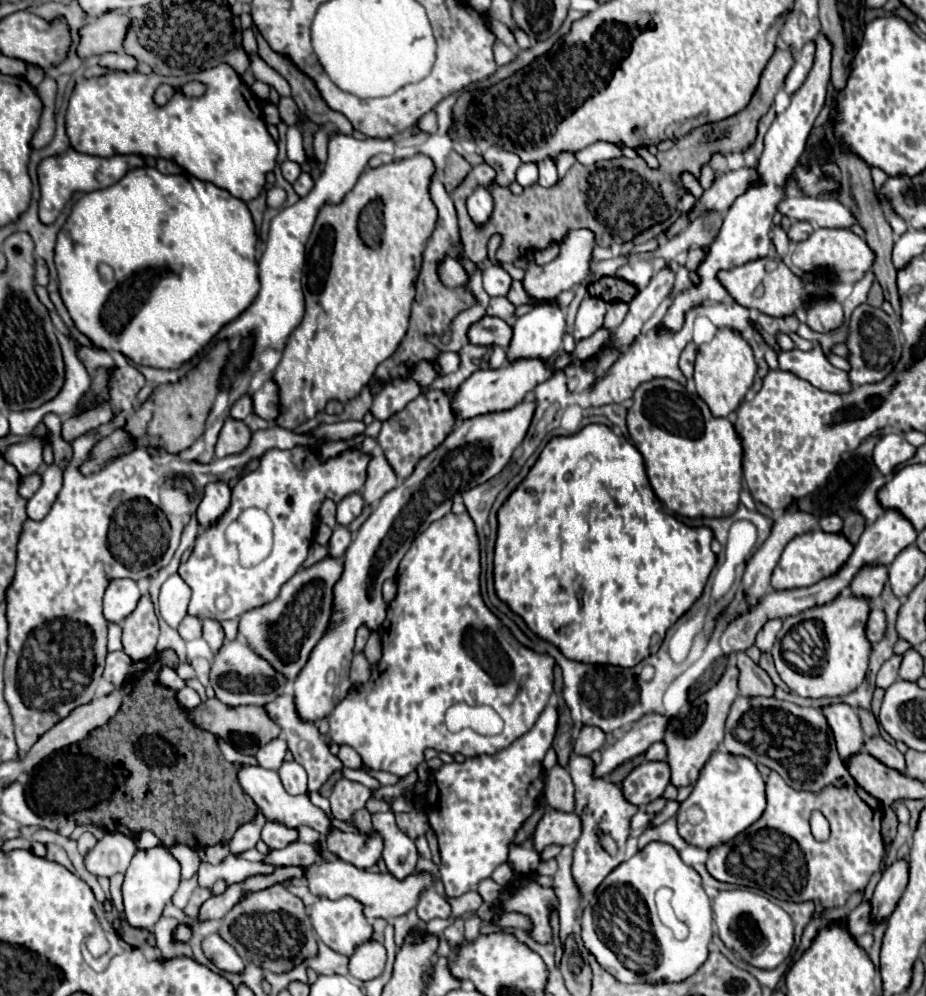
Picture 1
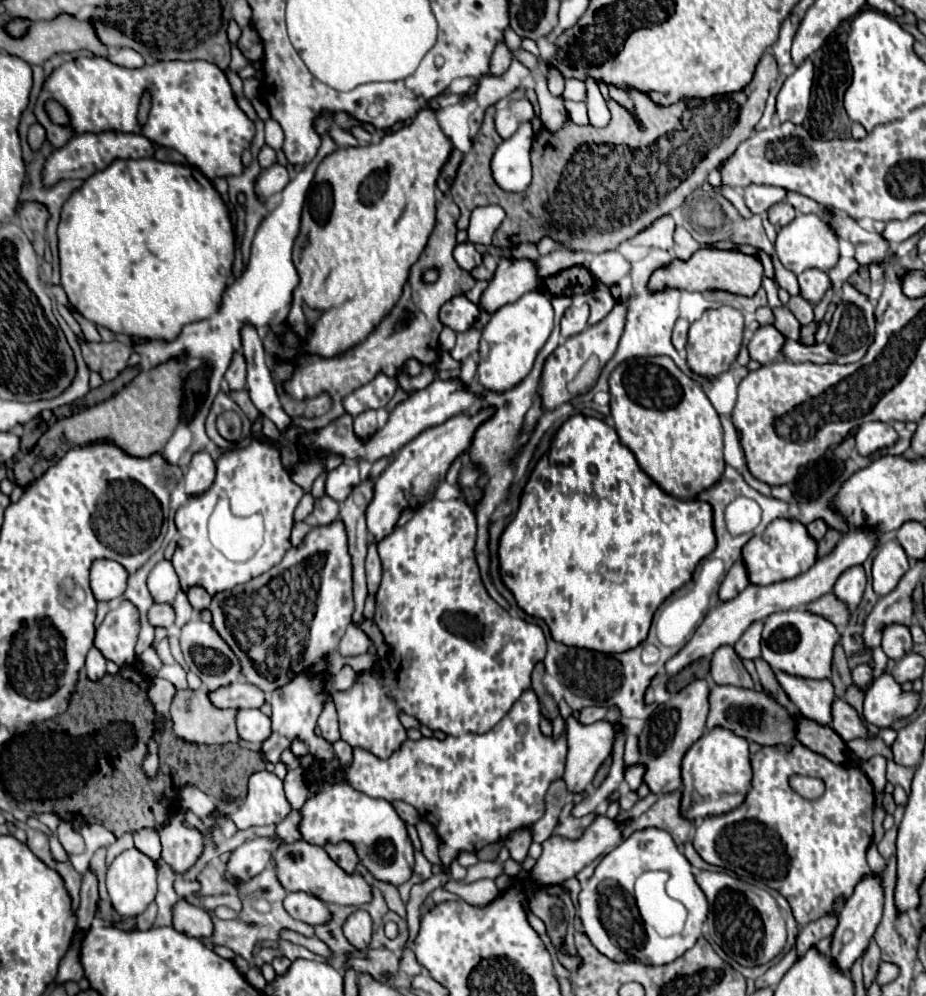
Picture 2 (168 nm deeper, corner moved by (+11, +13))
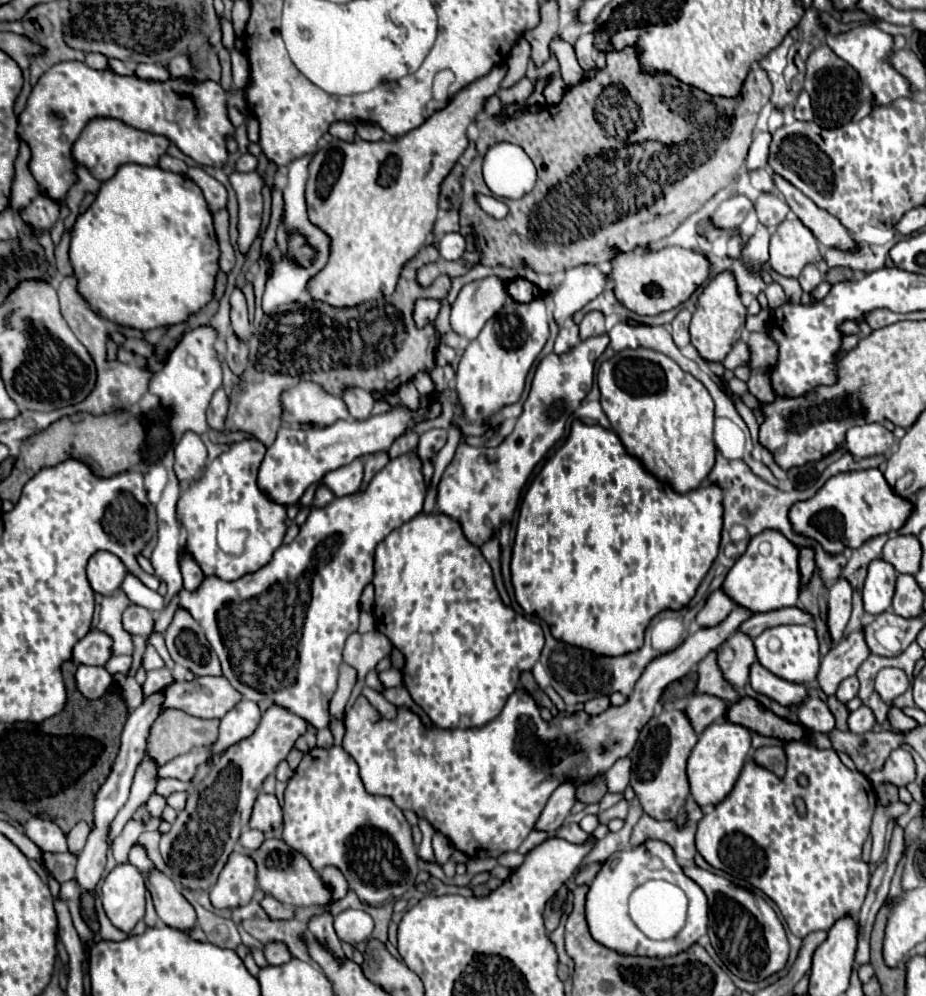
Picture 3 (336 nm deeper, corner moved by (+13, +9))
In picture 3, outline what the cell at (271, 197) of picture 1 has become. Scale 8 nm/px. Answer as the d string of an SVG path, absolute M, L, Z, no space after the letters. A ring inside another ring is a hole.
M189 167L187 177L193 179L201 187L201 191L203 191L203 195L205 195L205 199L207 199L207 203L209 203L213 213L227 205L227 191L225 191L225 187L217 179L213 179L211 175L207 175L201 167Z

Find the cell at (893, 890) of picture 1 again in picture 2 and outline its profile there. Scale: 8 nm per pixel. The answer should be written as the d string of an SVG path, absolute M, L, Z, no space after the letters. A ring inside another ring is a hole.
M867 875L865 879L861 879L861 883L855 887L855 893L849 897L849 901L845 903L845 907L839 913L839 923L833 931L833 941L831 941L831 959L835 961L837 971L841 973L849 973L851 965L855 963L855 959L859 959L867 945L869 939L875 933L875 927L881 921L881 913L883 913L883 885L881 885L881 877L875 875Z

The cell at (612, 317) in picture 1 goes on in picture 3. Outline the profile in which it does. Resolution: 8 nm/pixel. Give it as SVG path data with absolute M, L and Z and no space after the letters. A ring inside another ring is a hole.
M589 311L581 321L581 339L605 333L605 315L601 311Z

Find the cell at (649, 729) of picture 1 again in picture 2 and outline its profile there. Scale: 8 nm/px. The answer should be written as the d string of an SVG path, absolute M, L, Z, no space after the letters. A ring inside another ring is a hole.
M571 715L567 719L567 743L569 753L563 781L571 793L583 793L593 781L595 771L611 753L613 727L607 719L583 725Z

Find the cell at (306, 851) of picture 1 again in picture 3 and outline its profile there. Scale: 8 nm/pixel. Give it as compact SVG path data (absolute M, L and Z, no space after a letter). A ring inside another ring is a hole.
M233 851L217 883L211 887L211 903L217 909L247 905L257 887L257 863L245 851Z

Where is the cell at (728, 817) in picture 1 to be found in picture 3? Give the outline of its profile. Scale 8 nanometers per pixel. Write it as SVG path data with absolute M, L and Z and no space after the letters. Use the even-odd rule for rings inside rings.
M731 721L723 723L713 723L699 735L697 745L693 747L689 761L687 761L687 777L689 777L689 787L695 803L699 807L707 805L717 805L721 803L729 791L733 789L743 763L747 759L747 753L751 751L751 733L743 725L735 725Z

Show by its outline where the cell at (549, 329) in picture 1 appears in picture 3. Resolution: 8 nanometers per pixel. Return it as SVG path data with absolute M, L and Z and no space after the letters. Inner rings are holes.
M509 299L499 315L493 315L477 339L473 339L459 363L455 387L463 405L461 417L469 423L481 423L487 415L493 415L503 405L515 403L523 389L527 373L541 353L545 341L549 339L549 319L543 299L533 299L531 303L519 303Z

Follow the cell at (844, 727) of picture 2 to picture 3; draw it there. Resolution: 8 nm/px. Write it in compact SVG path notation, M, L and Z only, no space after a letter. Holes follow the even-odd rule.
M809 695L801 707L797 707L801 723L817 733L831 733L835 729L835 717L827 703L817 695Z

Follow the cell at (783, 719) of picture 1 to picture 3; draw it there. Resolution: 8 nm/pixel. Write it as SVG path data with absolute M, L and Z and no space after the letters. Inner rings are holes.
M697 695L689 701L689 705L685 707L687 717L691 719L691 725L695 727L695 733L701 735L705 727L709 727L711 723L723 721L727 717L727 707L729 703L715 697L715 695Z

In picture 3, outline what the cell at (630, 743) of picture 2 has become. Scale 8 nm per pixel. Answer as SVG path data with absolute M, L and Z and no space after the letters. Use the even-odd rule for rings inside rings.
M623 757L617 759L615 765L605 773L605 783L611 793L623 793L629 785L629 773L631 773L631 759Z

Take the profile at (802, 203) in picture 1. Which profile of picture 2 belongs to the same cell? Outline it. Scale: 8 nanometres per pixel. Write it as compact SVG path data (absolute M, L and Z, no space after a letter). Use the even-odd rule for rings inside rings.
M753 185L745 187L745 205L751 213L765 213L771 205L785 199L785 189L781 187L765 187L765 185Z

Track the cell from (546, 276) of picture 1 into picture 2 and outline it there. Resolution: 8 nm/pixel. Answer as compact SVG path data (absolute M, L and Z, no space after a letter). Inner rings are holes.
M503 257L489 281L487 289L481 293L477 307L487 313L495 313L499 307L517 301L521 295L535 291L541 279L535 273L535 263L527 259L507 259Z

